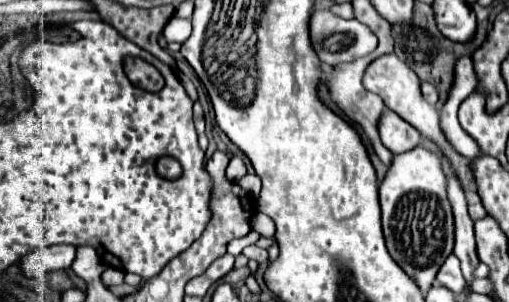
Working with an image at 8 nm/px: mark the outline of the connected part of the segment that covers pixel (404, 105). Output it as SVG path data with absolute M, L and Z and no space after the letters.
M382 55L382 57L374 59L374 63L370 63L370 67L366 69L366 75L364 75L362 83L368 87L368 91L374 91L376 95L380 95L382 101L384 101L384 105L388 109L392 109L394 113L398 113L404 121L408 121L412 127L416 127L422 135L426 135L428 139L432 139L434 143L440 145L440 149L446 153L446 157L454 165L454 169L456 169L460 181L462 181L464 189L468 189L468 187L474 185L474 177L472 177L472 171L468 167L468 161L462 155L458 155L450 147L450 143L446 141L446 137L444 137L444 133L440 131L440 125L438 125L438 111L436 111L436 107L430 105L422 97L422 93L420 93L420 79L418 79L418 75L414 75L414 71L406 63L402 63L396 55Z

